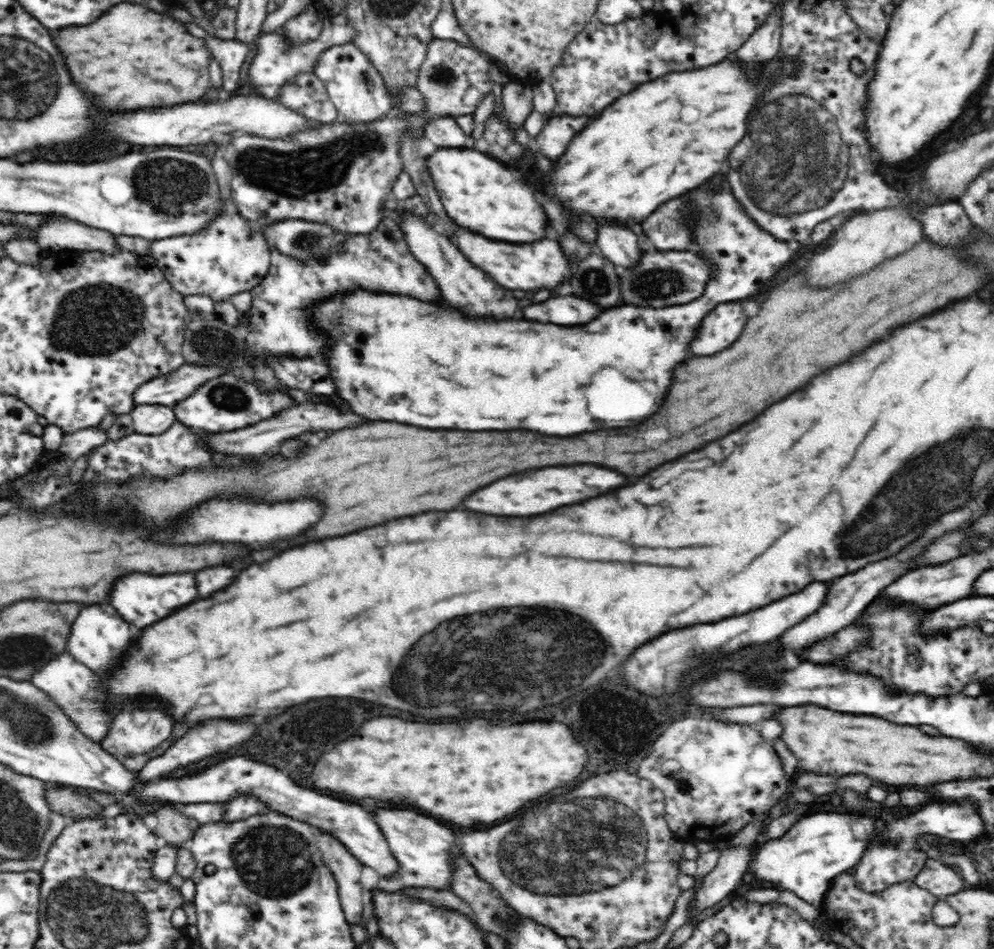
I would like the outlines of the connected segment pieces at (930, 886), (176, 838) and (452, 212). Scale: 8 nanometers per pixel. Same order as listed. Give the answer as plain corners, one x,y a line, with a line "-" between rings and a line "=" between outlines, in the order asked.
929,857
928,860
924,860
922,870
914,882
938,898
965,889
964,880
950,868
950,865
944,866
940,864
939,859
932,860
=
159,805
154,815
158,818
156,826
156,834
163,836
168,845
179,848
183,842
192,839
198,823
194,819
190,819
180,811
172,809
170,806
=
467,145
430,150
426,164
430,164
428,171
434,182
438,182
434,187
442,194
444,210
456,224
470,224
470,230
478,230
478,234
502,242
530,244
546,238
548,218
542,204
536,200
534,190
502,162
496,162

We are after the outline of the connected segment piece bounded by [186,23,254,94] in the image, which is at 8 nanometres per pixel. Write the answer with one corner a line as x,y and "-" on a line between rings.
187,23
186,27
193,36
206,40
210,52
220,63
222,72
221,90
228,94
236,90
238,84
240,84
241,70
244,68
246,57
249,56
249,50
254,47
254,43
244,44
238,42
235,38
231,40
212,38
196,23

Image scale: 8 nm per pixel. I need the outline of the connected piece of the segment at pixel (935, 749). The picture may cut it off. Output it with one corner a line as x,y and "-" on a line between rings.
814,704
806,706
790,706
782,708
772,720
778,720
784,728
780,740
794,752
798,758
801,770
814,774
858,774
866,772
874,780
886,782
886,784
916,784
916,786
926,786
926,782
946,782
954,778
954,774
970,774
978,762
970,762
970,754
958,746
958,742
946,742
946,738
930,738
922,734
914,726
900,726
886,722
876,716
854,716
854,714
840,714
828,708
818,708

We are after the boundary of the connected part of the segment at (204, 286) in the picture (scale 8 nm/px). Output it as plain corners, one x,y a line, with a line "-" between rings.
216,155
211,159
213,173
216,175
218,186
221,187
221,213
213,222
210,222
204,229
196,234
185,235
182,237
163,238
151,241
151,257
155,259
158,269
162,270
167,282
184,296
190,295
208,295
213,302
230,300
233,294
244,291
251,292
259,282
262,282
263,276
266,276
267,270
271,266
271,249
269,244
265,242
265,234
261,234
259,229
242,215
237,212
237,208
233,204
230,197
231,174
229,162
224,157

